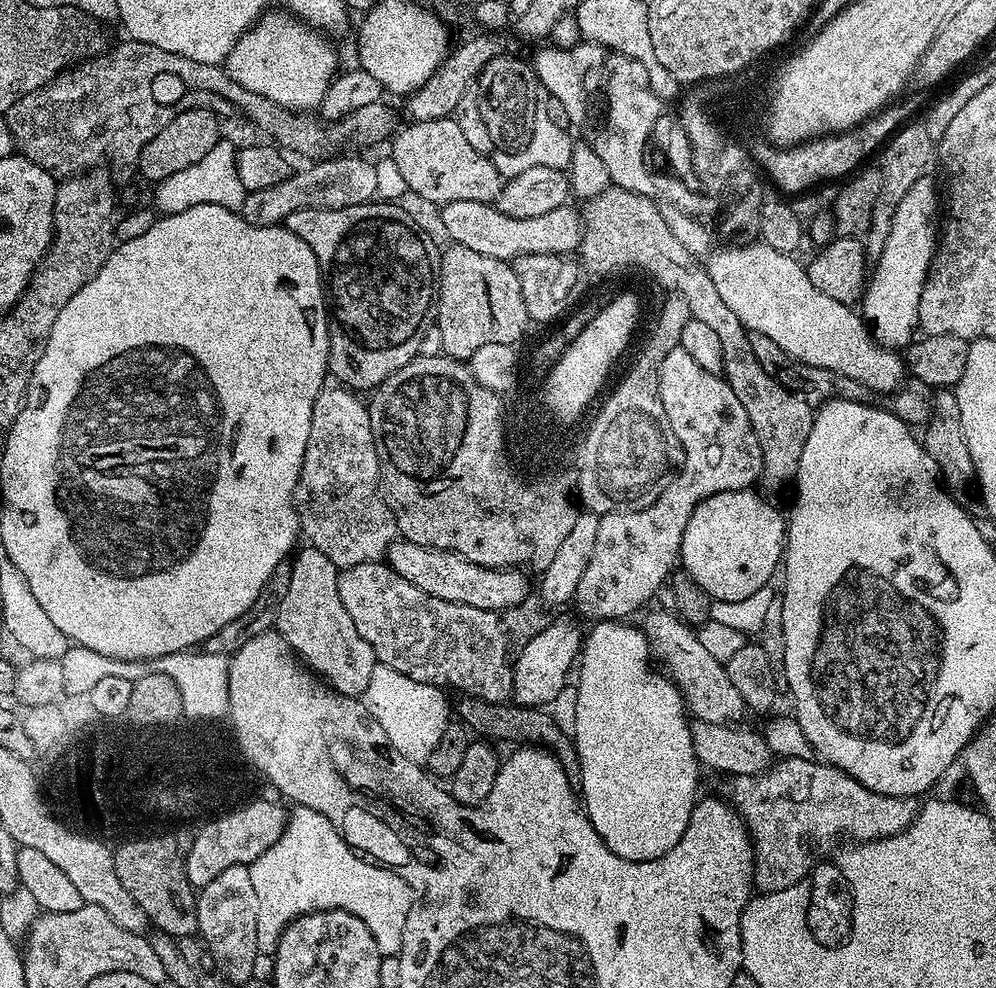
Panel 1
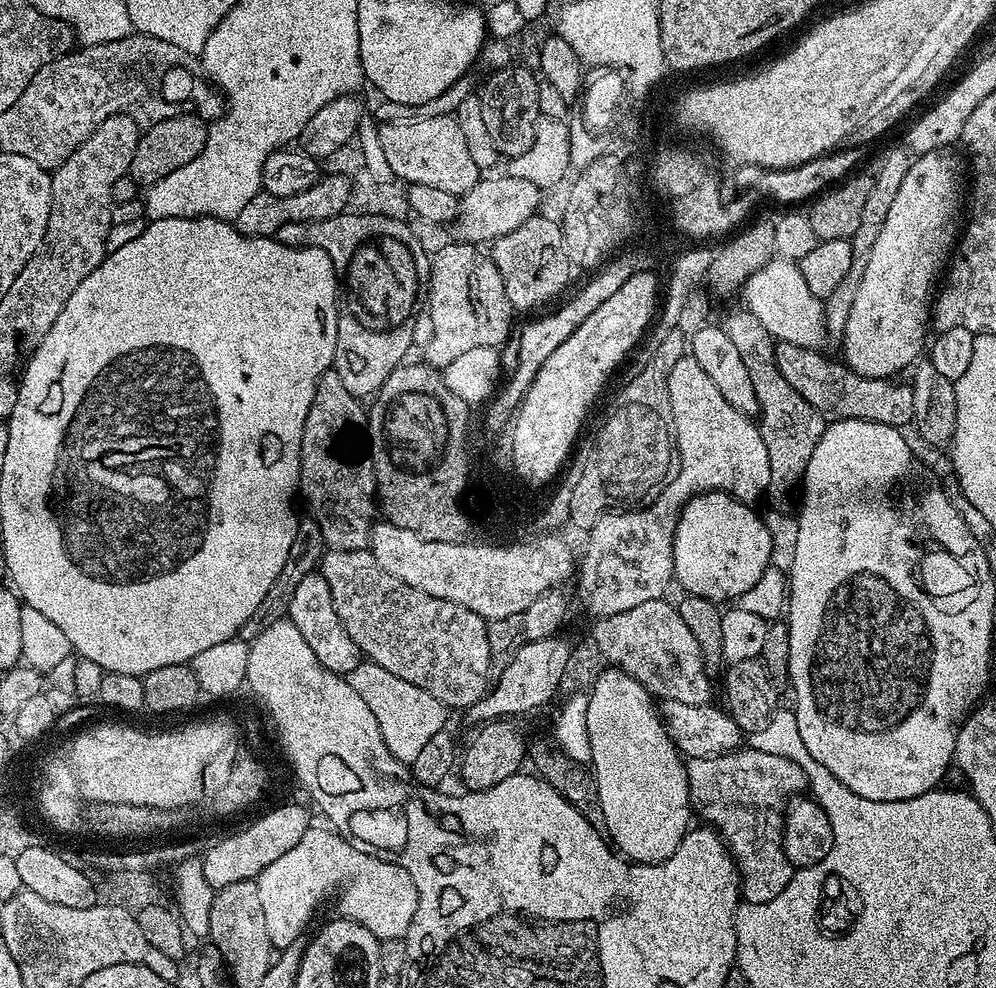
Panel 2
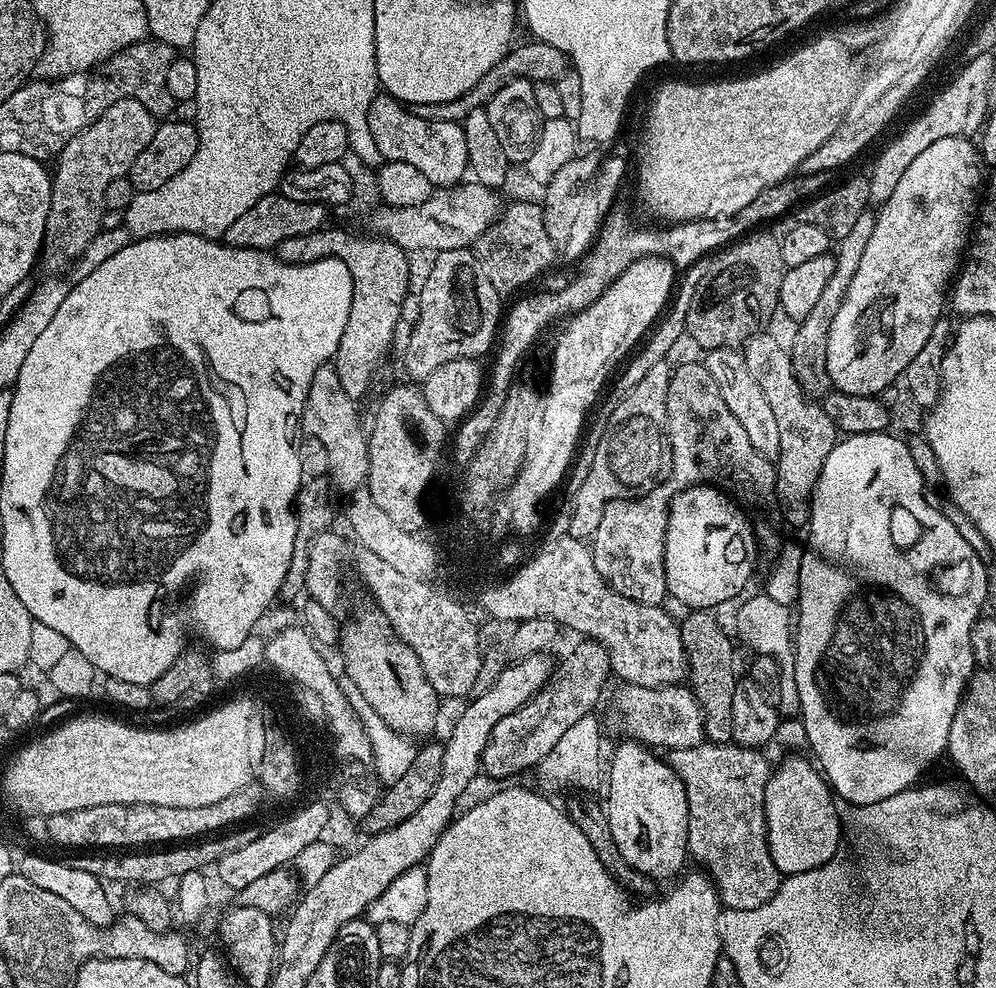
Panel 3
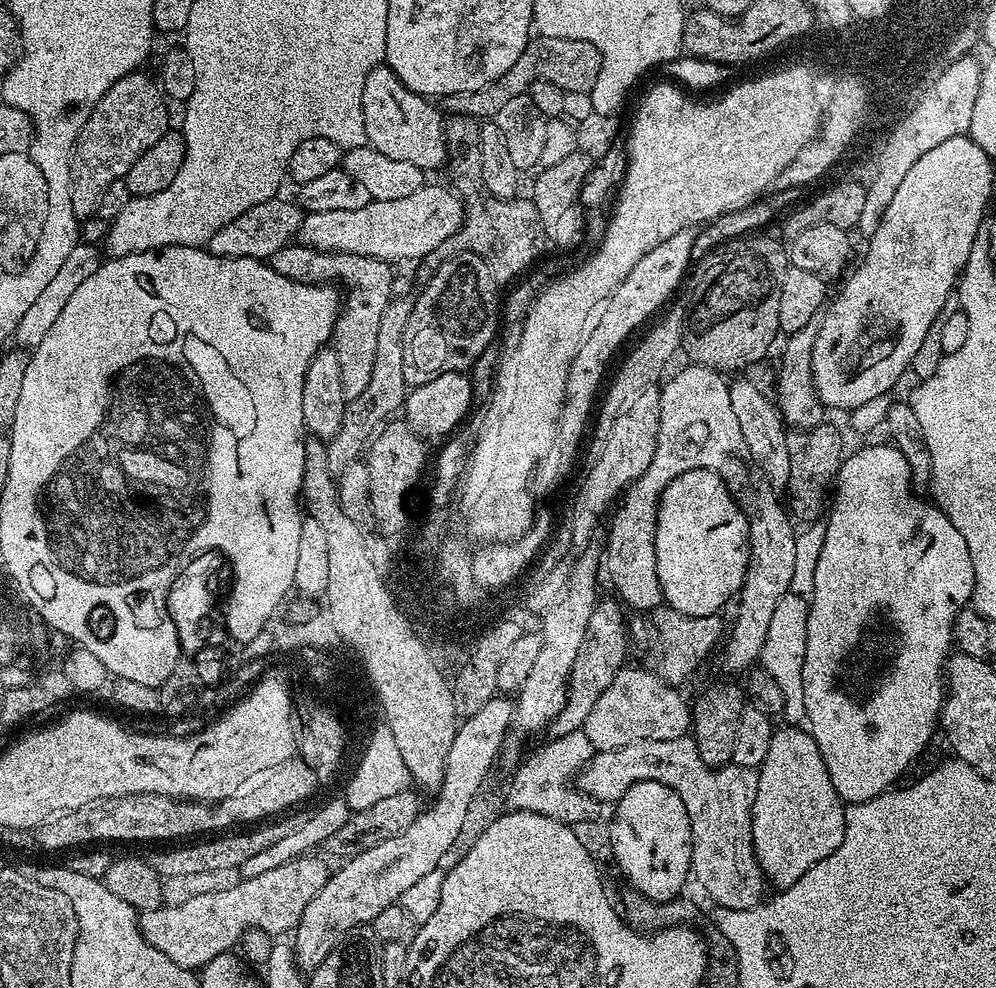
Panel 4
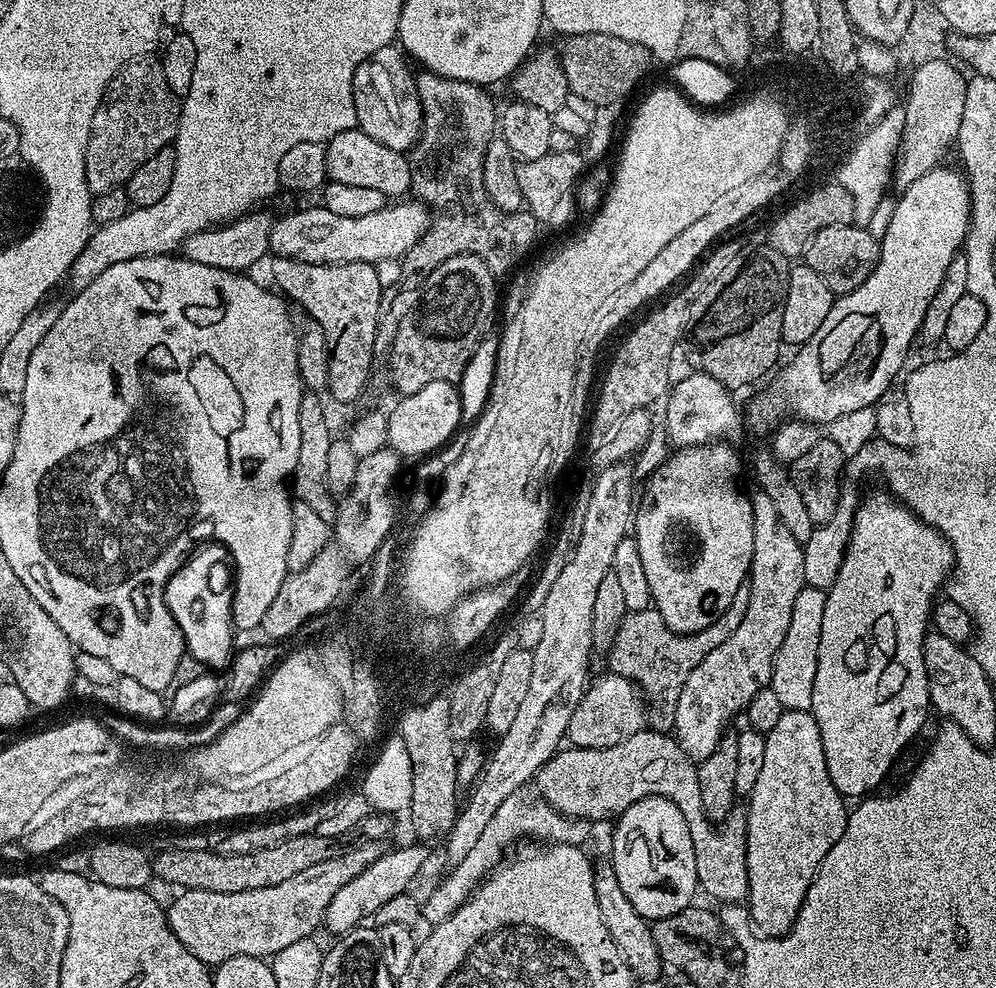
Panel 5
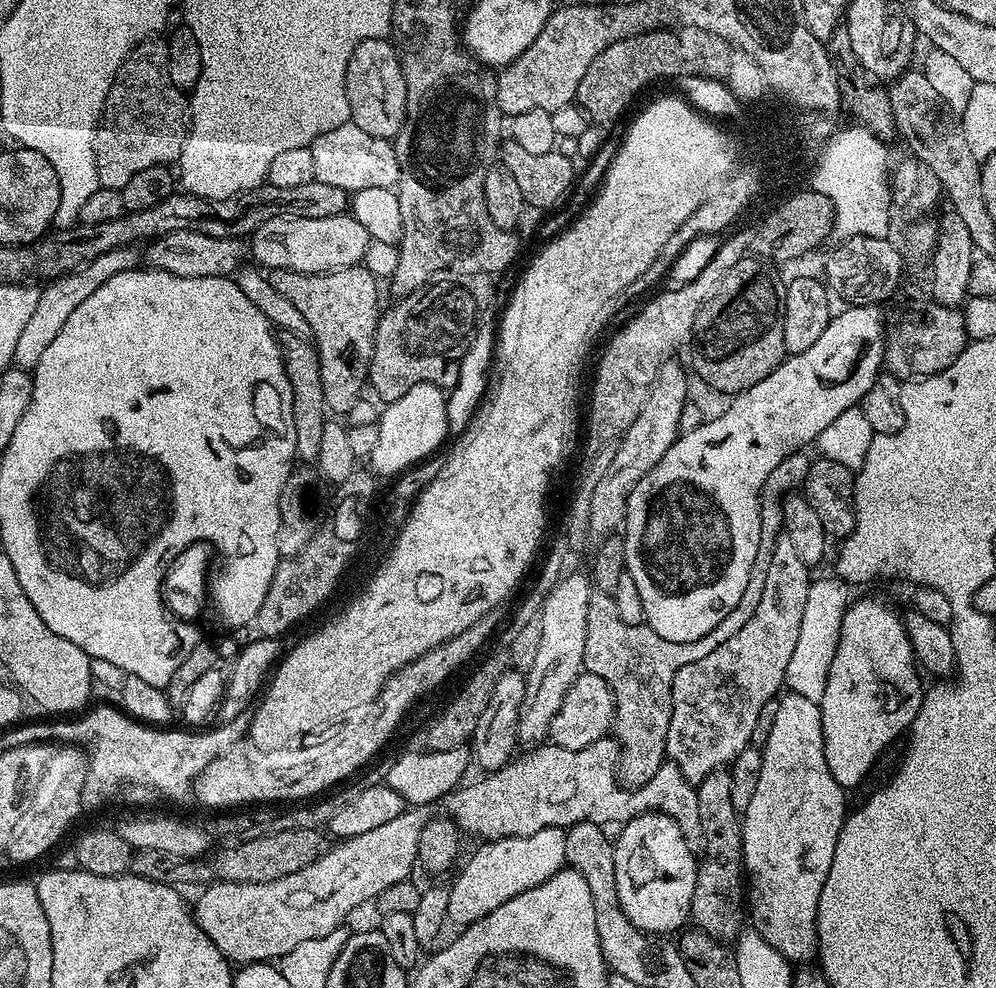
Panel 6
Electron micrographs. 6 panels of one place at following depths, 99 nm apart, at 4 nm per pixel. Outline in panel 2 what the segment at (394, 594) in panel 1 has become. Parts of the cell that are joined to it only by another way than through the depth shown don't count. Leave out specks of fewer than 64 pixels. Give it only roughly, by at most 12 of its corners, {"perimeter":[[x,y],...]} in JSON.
{"perimeter":[[371,550],[318,570],[371,663],[467,710],[489,693],[488,626]]}

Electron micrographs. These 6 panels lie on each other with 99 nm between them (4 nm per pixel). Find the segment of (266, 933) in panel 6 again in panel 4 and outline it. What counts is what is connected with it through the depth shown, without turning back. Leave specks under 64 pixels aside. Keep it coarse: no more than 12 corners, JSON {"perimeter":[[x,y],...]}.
{"perimeter":[[294,857],[230,890],[141,912],[146,942],[199,970],[245,932],[291,933],[330,867]]}

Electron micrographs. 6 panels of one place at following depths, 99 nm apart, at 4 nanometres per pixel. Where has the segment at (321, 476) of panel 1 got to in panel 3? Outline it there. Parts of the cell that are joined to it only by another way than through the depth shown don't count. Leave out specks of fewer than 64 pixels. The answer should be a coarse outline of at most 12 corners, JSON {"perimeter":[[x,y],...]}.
{"perimeter":[[335,363],[318,366],[300,416],[343,494],[365,487],[368,437]]}

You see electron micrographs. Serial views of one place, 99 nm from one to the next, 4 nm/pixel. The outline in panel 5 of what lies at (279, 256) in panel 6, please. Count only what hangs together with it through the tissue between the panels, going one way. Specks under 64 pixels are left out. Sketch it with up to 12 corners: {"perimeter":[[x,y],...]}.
{"perimeter":[[392,202],[354,218],[322,206],[273,223],[271,255],[311,264],[400,260],[430,219]]}

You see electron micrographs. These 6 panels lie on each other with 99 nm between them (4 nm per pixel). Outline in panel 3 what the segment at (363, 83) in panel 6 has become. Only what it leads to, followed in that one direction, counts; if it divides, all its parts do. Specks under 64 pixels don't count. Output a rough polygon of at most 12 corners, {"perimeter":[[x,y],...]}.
{"perimeter":[[387,94],[372,99],[370,134],[385,161],[433,186],[469,171],[457,121],[418,118]]}

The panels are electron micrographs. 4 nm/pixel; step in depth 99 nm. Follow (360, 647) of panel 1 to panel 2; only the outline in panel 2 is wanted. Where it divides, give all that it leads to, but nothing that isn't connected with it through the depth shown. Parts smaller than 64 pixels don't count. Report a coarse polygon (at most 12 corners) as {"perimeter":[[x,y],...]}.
{"perimeter":[[319,570],[290,598],[287,619],[326,670],[347,677],[361,650]]}

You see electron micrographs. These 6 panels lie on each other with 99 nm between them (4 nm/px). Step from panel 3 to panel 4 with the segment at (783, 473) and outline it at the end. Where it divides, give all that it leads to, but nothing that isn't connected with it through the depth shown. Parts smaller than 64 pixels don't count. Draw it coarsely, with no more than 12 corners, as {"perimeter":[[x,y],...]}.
{"perimeter":[[825,422],[789,431],[786,507],[819,521],[844,463]]}

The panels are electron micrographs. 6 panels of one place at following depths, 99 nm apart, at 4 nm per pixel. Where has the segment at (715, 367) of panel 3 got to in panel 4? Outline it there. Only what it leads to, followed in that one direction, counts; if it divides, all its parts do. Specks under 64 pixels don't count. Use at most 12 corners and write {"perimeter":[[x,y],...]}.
{"perimeter":[[752,380],[728,385],[750,458],[777,490],[790,482],[789,429]]}

